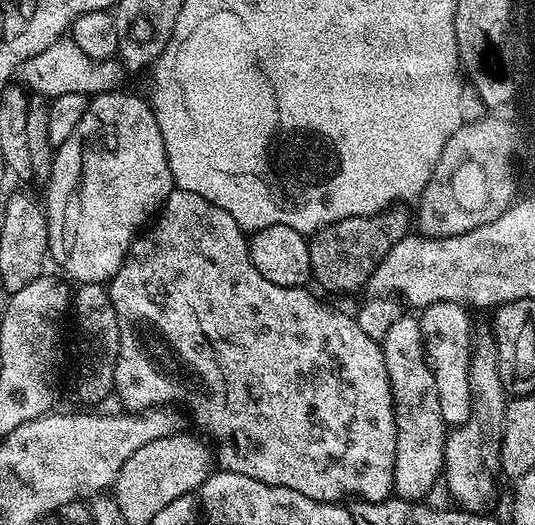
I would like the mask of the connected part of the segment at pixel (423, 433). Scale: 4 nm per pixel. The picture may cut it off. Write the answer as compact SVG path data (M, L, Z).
M399 317L388 329L381 351L385 357L385 377L387 393L393 397L393 489L396 497L410 500L424 499L424 494L438 482L445 467L445 440L447 425L445 414L441 411L442 391L437 390L433 370L430 369L425 357L425 344L421 337L421 324L416 317Z

